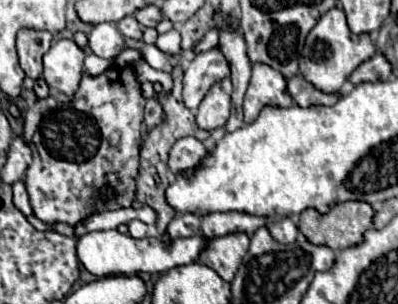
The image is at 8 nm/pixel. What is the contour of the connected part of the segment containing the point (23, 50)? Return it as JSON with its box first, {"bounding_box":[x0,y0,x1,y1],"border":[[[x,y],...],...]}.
{"bounding_box":[16,30,52,80],"border":[[[20,30],[16,38],[16,50],[20,56],[20,66],[28,78],[36,80],[42,74],[42,56],[52,44],[50,32],[38,30]]]}

